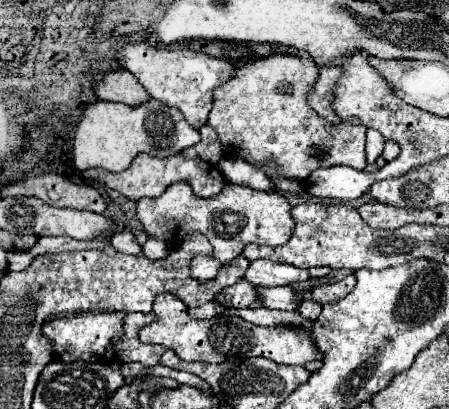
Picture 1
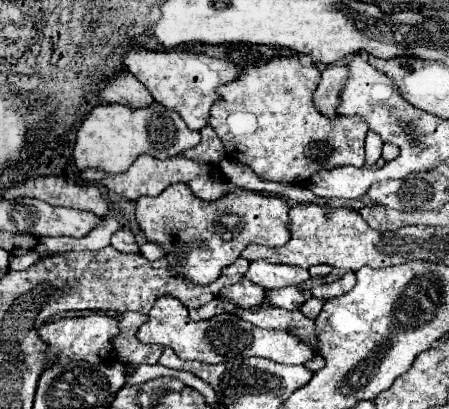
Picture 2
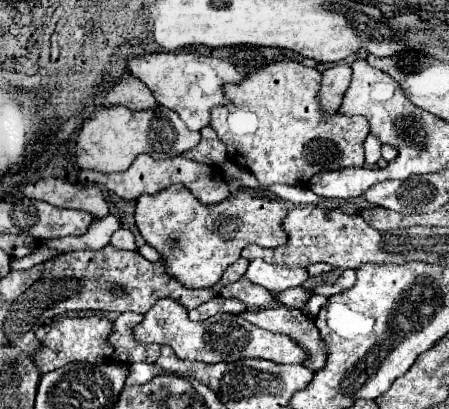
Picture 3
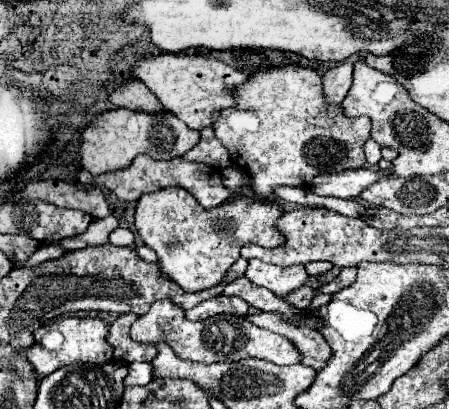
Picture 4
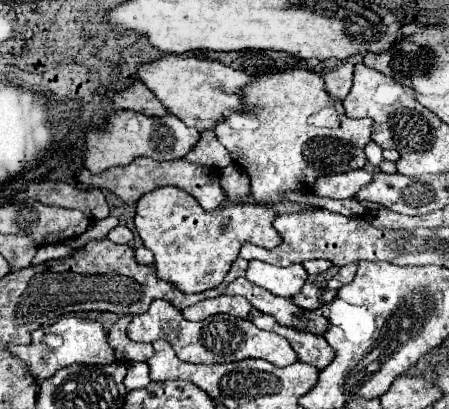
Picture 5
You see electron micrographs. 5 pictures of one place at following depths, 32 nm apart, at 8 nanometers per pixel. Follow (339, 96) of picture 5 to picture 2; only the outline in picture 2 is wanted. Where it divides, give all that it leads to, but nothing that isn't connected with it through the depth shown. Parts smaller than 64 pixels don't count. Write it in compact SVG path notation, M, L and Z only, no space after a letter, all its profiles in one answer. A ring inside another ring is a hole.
M334 64L334 66L328 66L322 76L320 76L320 84L312 96L312 102L314 102L314 108L328 116L330 120L336 118L336 104L338 104L338 94L340 94L340 88L344 86L344 80L348 76L348 70L346 66L342 64Z

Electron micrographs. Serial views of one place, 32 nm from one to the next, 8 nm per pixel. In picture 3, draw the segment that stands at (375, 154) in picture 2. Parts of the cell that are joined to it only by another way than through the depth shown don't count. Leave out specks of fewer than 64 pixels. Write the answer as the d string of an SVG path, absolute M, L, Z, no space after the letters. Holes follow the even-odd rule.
M368 136L364 143L365 162L370 165L375 165L381 156L382 144L380 140L376 140L376 136Z

